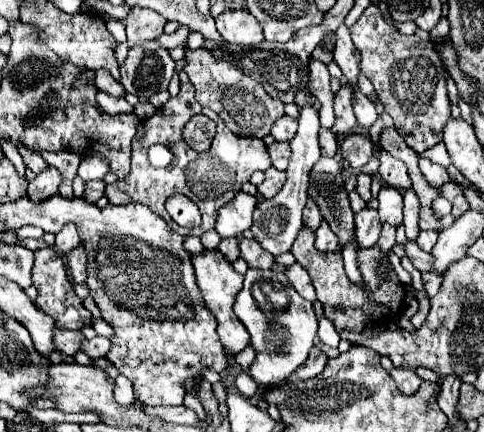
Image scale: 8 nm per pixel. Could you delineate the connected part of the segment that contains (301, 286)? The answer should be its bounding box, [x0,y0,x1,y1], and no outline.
[285,264,317,302]

